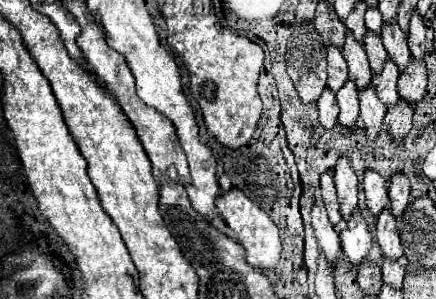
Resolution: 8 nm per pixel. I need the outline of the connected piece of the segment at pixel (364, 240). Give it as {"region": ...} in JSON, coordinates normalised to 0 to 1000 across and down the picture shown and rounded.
{"region":[[[821,712],[807,719],[807,732],[794,746],[794,759],[780,779],[780,813],[784,813],[789,853],[803,866],[807,886],[821,893],[839,866],[853,793],[844,779],[844,753],[830,719]]]}

